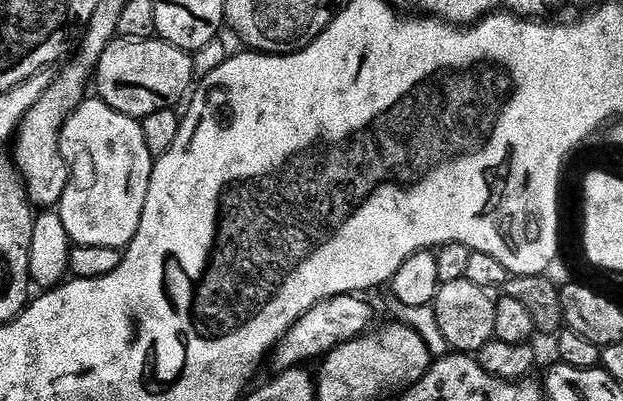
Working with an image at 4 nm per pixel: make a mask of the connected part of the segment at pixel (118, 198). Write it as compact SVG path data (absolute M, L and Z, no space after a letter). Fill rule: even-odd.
M98 98L84 99L79 102L77 106L68 113L66 120L63 123L63 128L60 130L59 134L59 148L60 154L63 156L64 162L67 164L68 177L67 185L64 187L64 192L60 196L60 200L57 203L57 213L60 216L61 222L64 224L65 234L68 235L70 243L72 245L78 246L80 248L114 248L116 250L122 249L127 243L131 241L131 234L133 231L132 221L127 221L127 219L132 219L133 208L131 212L131 179L135 176L135 167L139 164L139 155L145 152L144 141L143 141L143 129L141 127L140 121L134 120L134 115L128 114L126 112L118 112L116 108L109 107L108 104L104 103L103 100Z

